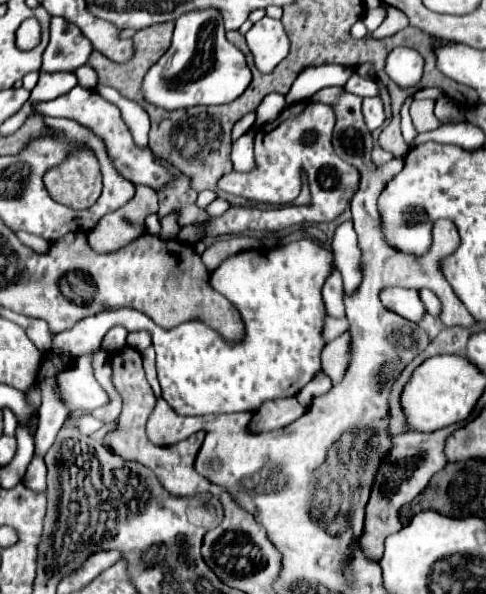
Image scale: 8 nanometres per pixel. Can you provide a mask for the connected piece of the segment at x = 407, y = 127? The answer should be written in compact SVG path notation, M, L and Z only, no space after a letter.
M408 100L408 102L404 104L404 108L402 108L402 136L404 136L404 140L406 140L408 144L412 144L414 138L418 136L418 132L416 132L416 128L414 128L410 116L408 116L408 106L410 106L410 102L412 102L412 100Z

